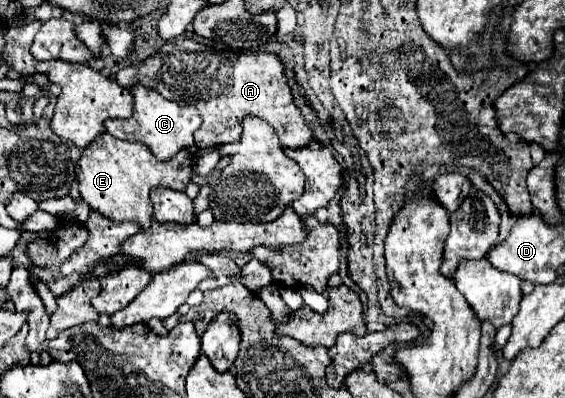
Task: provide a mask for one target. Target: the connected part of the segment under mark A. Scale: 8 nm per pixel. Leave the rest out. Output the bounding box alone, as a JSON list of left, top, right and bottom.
[115,40,313,148]

